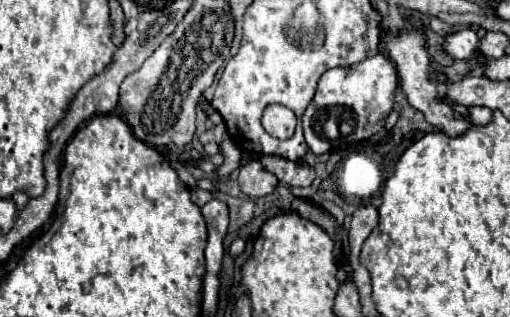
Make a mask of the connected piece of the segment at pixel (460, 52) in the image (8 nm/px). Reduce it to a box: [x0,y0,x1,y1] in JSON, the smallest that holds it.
[442,28,480,62]

